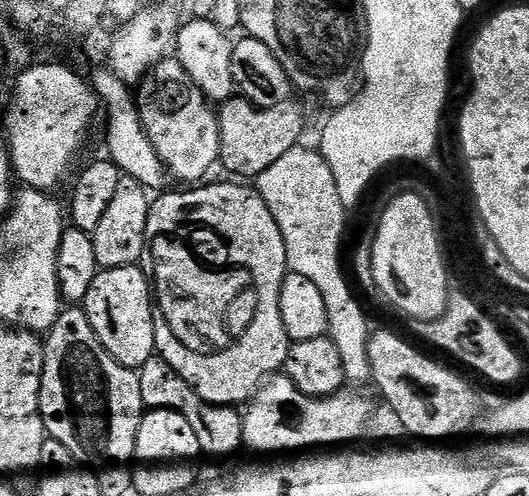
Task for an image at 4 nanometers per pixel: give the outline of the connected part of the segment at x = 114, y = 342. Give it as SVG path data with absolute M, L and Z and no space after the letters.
M135 264L100 269L94 283L90 283L90 291L83 299L83 304L89 310L97 309L108 316L108 321L112 324L112 338L107 338L107 351L114 360L133 371L139 370L156 352L152 322L154 289L150 284L149 274L145 270L144 274L140 268L139 264Z

